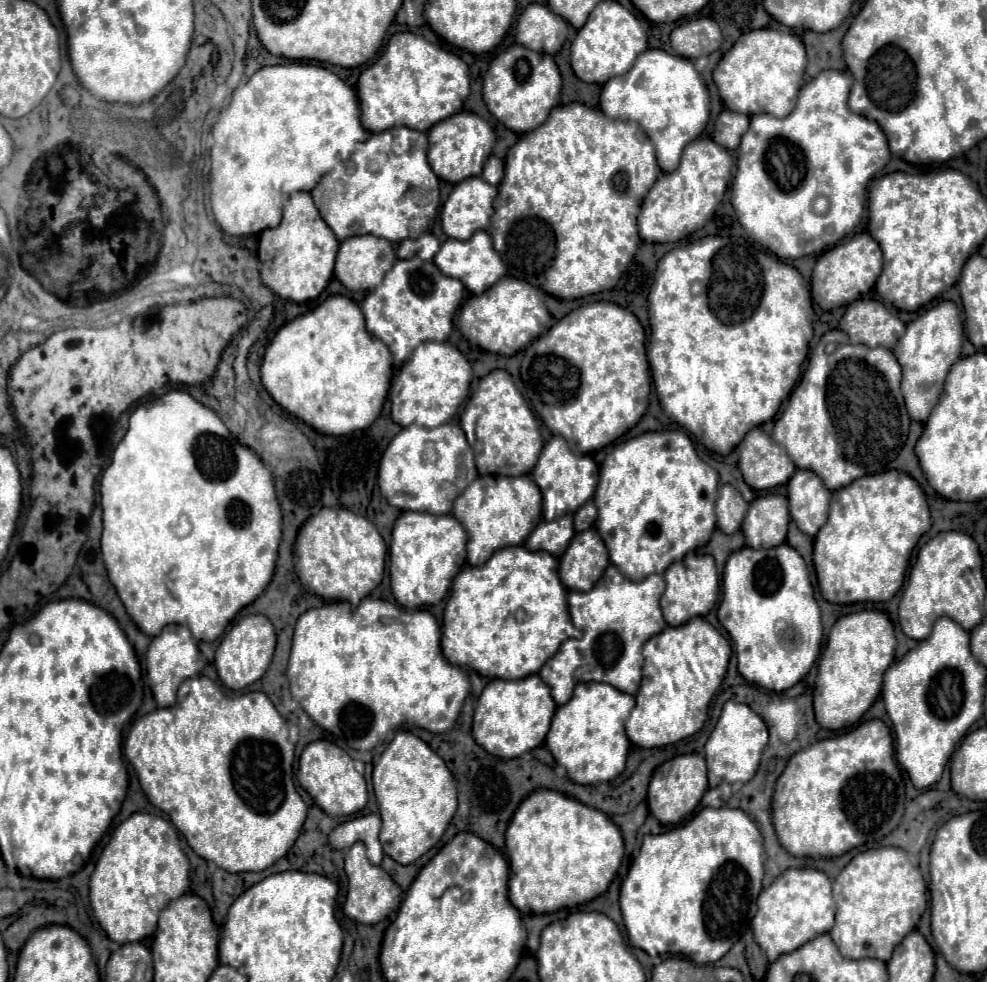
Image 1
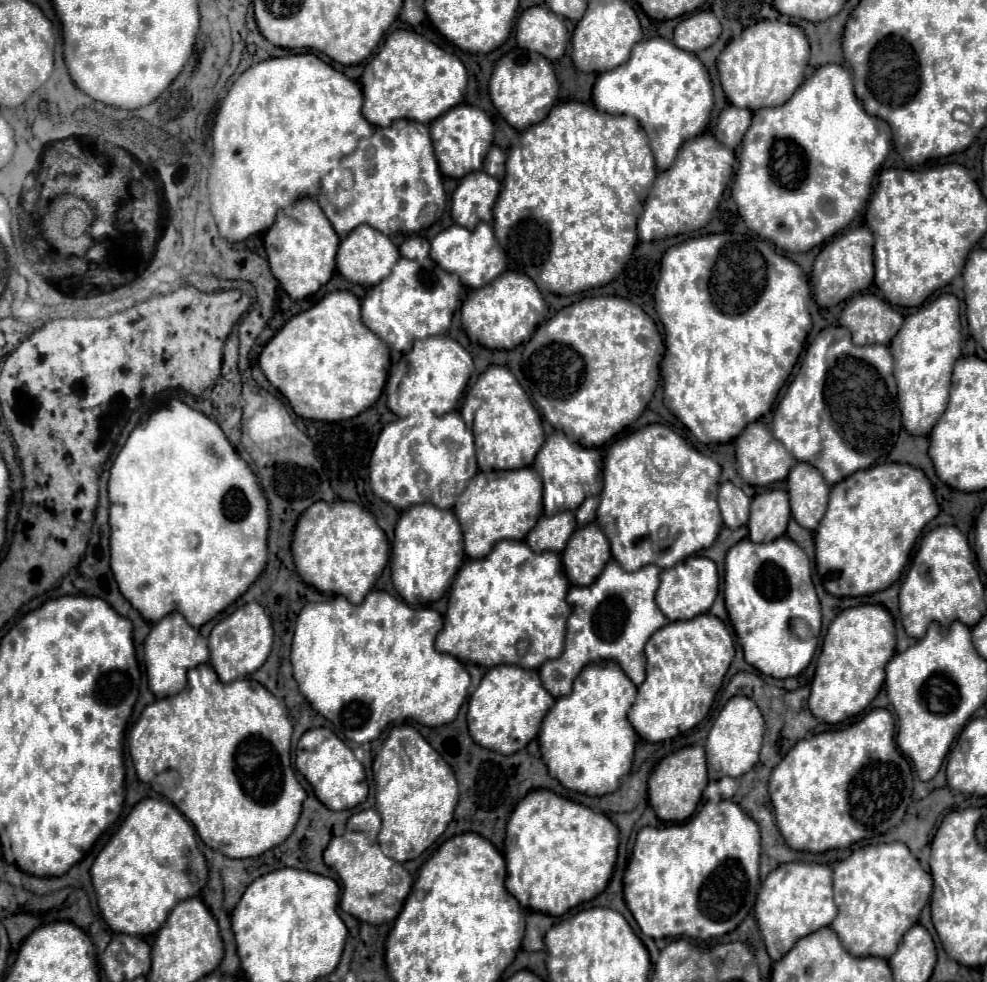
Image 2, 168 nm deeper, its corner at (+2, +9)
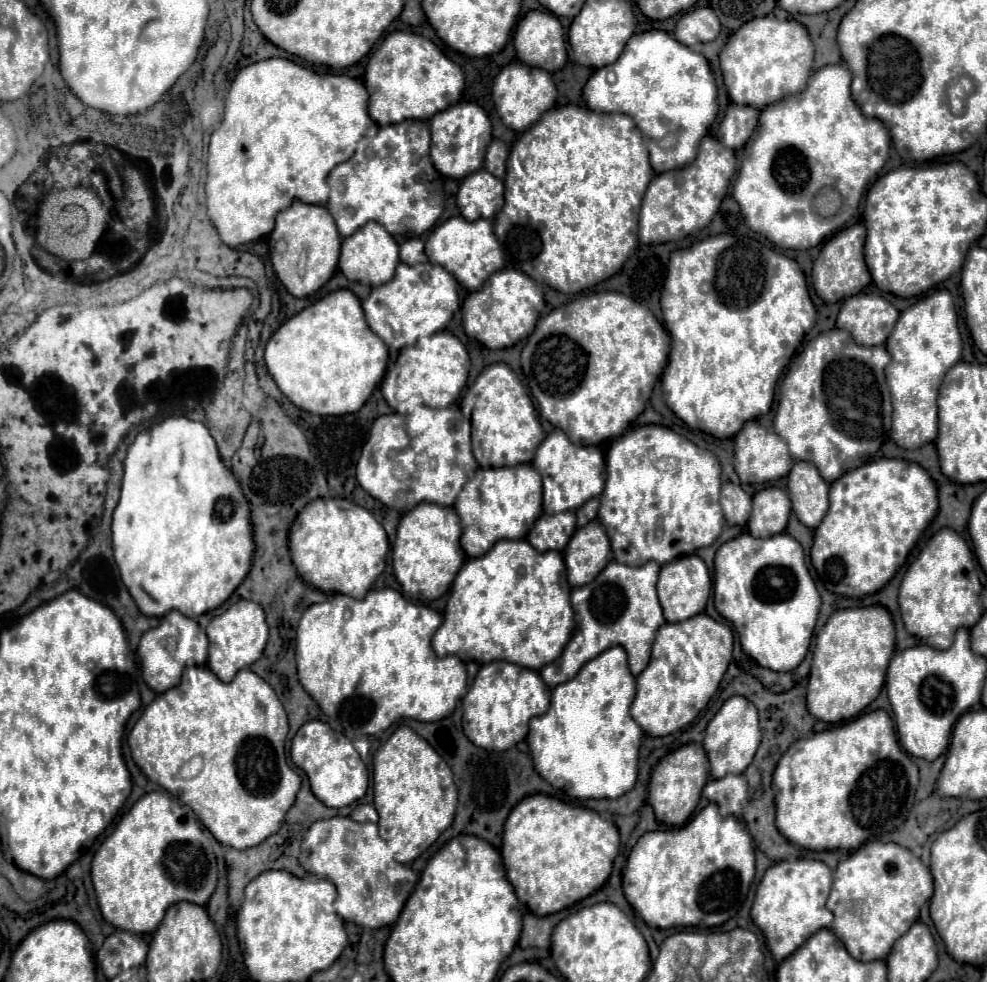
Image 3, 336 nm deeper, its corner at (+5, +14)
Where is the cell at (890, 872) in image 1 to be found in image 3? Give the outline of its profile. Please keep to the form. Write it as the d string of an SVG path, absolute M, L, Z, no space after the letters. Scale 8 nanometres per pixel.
M867 843L853 851L847 859L839 861L835 869L833 887L827 899L827 909L835 915L833 919L833 933L841 939L845 949L857 961L885 961L891 945L917 921L919 909L923 903L931 899L933 893L933 877L931 871L915 857L909 849L897 843Z

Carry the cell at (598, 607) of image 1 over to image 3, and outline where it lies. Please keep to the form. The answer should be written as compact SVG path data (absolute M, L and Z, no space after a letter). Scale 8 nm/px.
M611 561L595 581L573 589L571 593L571 605L575 611L575 621L579 629L575 631L573 639L565 647L563 655L553 661L551 665L541 669L541 677L549 687L557 687L563 681L569 681L575 677L575 673L591 659L595 659L599 653L607 651L609 647L623 645L629 657L629 669L633 675L639 675L649 659L651 659L651 645L655 641L657 629L665 623L663 609L657 599L655 581L659 575L659 565L655 561L649 561L643 567L629 567L617 561Z

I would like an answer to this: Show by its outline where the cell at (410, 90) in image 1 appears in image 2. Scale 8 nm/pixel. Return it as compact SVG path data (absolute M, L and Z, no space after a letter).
M394 30L372 62L366 64L360 82L364 92L362 114L372 126L390 126L398 118L428 124L462 102L468 74L456 54L442 50L414 30Z

